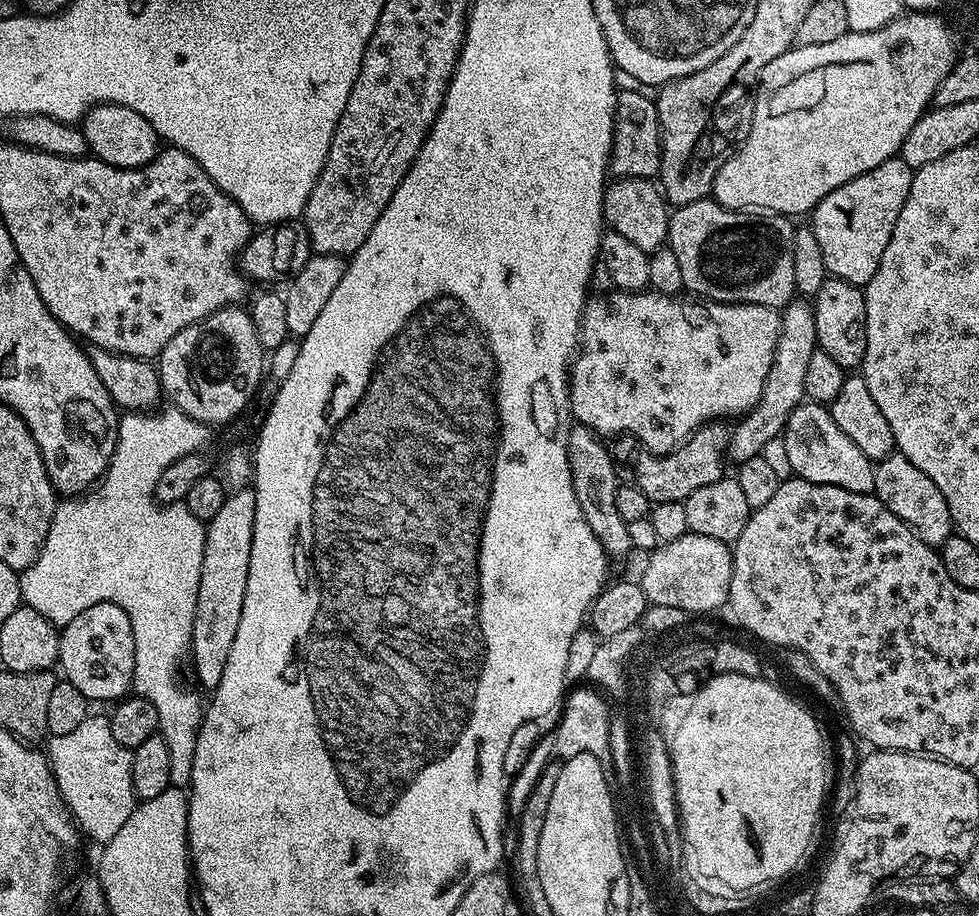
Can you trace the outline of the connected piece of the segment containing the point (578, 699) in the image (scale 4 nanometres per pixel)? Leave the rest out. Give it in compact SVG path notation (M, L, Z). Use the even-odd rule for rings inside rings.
M582 686L573 687L576 689L573 692L571 689L563 697L562 707L559 709L559 712L561 711L560 721L533 746L532 753L525 758L524 765L520 768L520 773L513 780L511 777L510 787L506 792L506 812L509 817L519 818L522 814L522 806L526 806L534 786L540 783L537 773L540 772L540 768L543 768L544 762L548 761L549 757L572 756L573 752L584 752L584 748L588 748L588 752L596 752L596 756L600 756L600 769L607 767L607 719L604 717L604 708L608 702L595 687L578 687Z

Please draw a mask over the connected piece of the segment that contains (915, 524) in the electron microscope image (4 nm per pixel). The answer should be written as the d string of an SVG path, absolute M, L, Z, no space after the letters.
M899 454L887 456L879 461L874 468L874 495L883 502L886 510L893 512L922 542L939 546L944 544L954 534L952 515L946 506L946 498L942 498L942 490L934 486L934 482L910 458Z

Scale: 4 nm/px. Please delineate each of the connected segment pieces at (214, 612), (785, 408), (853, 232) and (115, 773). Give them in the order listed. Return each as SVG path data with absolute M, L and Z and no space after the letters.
M251 487L241 492L225 495L222 510L207 521L202 574L198 582L198 602L192 623L190 664L196 670L196 680L205 690L211 690L222 682L222 670L226 670L226 658L230 658L230 646L234 646L234 634L238 634L238 622L242 622L242 602L246 598L246 578L250 574L250 550L254 542L254 510L256 493Z
M793 298L780 312L780 333L774 346L774 358L770 362L770 374L762 386L758 402L743 418L735 421L728 435L726 456L739 466L750 458L763 453L766 442L777 439L783 433L790 414L799 404L805 403L806 369L810 367L810 354L818 350L816 342L816 313L813 305L804 298Z
M887 160L882 166L874 166L874 170L838 186L838 190L826 194L812 209L810 227L818 240L829 277L857 286L866 285L874 278L886 242L894 234L898 214L902 214L902 206L910 194L913 171L905 160Z
M89 714L75 730L70 730L70 734L52 736L47 744L48 765L52 767L52 777L56 779L64 805L75 820L77 829L83 835L85 832L90 839L97 840L97 845L102 846L107 840L114 838L118 830L122 830L126 818L130 818L130 814L136 809L138 803L132 781L132 752L126 746L122 746L122 742L114 739L114 733L110 731L108 716L104 714L102 716Z

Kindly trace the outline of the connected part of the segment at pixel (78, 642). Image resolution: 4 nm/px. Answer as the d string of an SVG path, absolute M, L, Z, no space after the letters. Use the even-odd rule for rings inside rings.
M102 602L82 610L78 618L67 621L59 629L59 671L63 679L69 680L89 702L96 700L119 701L129 695L134 674L134 630L130 618L122 606Z

